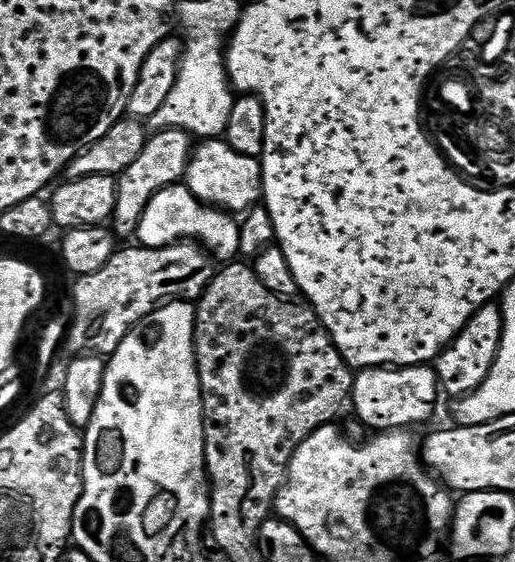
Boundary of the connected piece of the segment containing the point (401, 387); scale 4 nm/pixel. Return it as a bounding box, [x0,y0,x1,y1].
[350,364,441,431]

